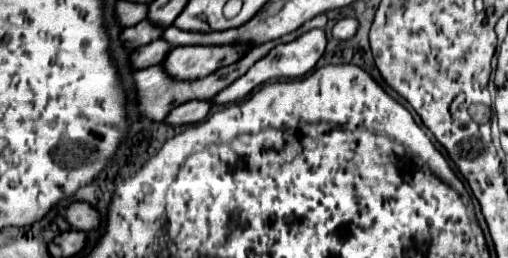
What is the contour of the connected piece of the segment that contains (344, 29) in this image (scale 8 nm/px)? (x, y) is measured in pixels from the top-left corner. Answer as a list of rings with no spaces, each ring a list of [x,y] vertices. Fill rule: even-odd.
[[[342,18],[340,22],[334,24],[332,36],[338,38],[338,40],[348,40],[356,34],[356,30],[358,30],[358,20],[356,18]]]

